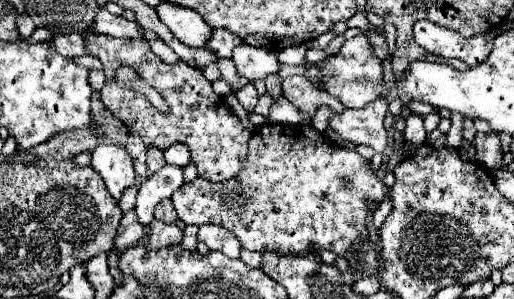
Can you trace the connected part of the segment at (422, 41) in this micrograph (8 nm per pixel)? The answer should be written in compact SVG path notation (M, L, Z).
M420 20L414 24L414 38L424 50L432 54L444 58L460 58L468 66L476 66L488 58L496 32L482 32L472 38L462 38L454 30L442 28L428 20Z

